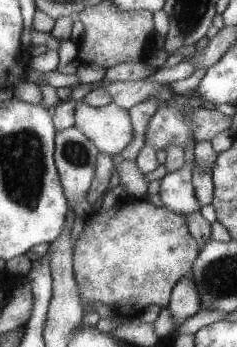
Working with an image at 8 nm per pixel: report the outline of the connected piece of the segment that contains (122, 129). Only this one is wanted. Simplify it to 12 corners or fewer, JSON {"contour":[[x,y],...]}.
{"contour":[[79,100],[74,126],[101,153],[120,154],[134,138],[129,111]]}

